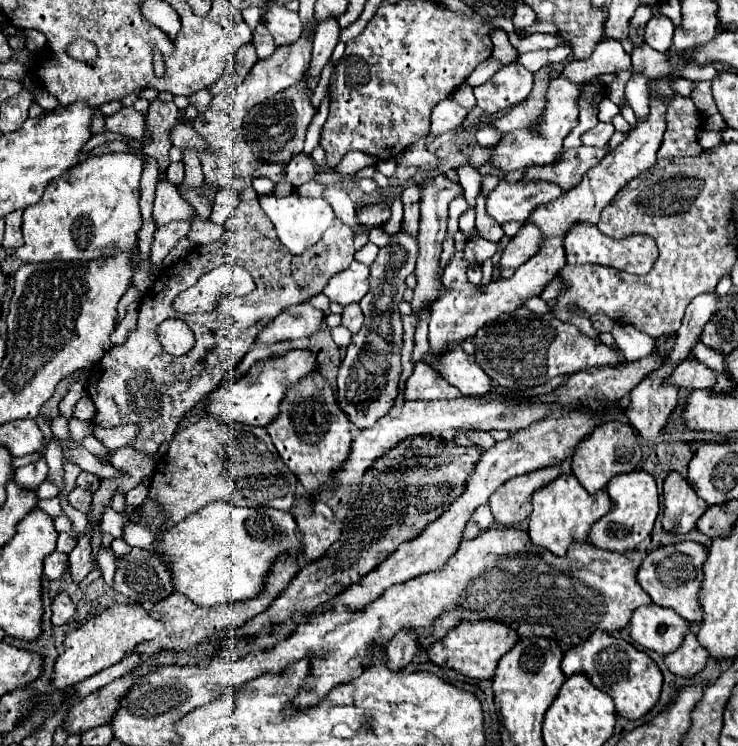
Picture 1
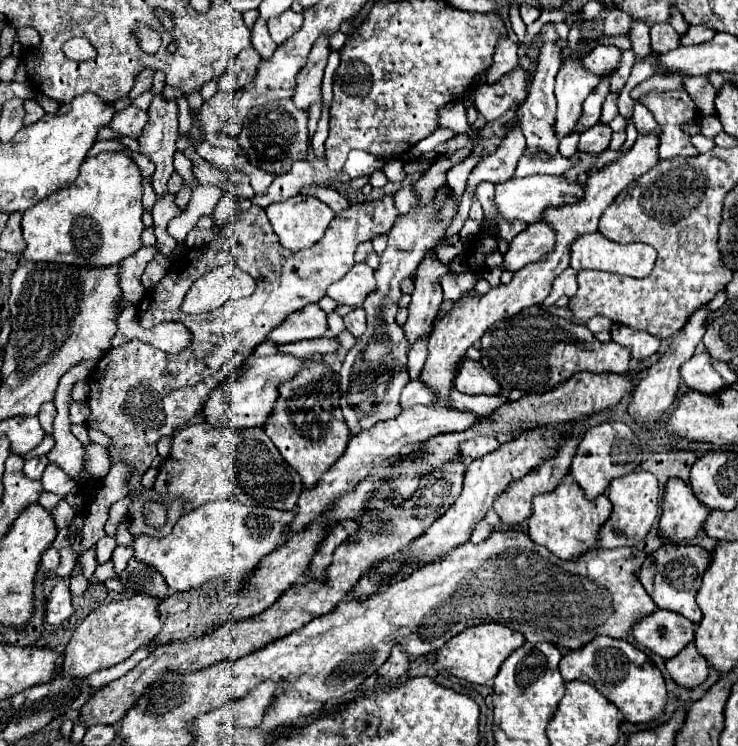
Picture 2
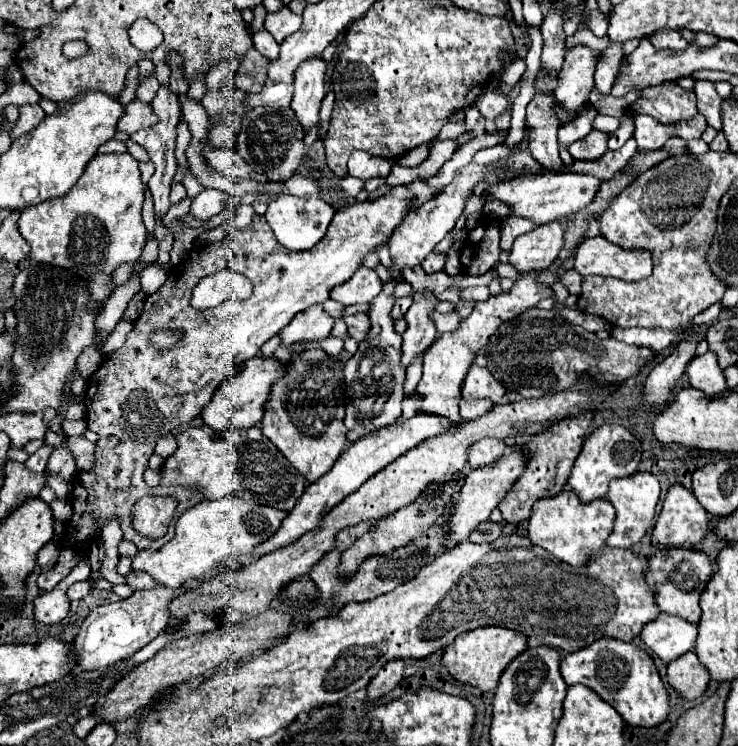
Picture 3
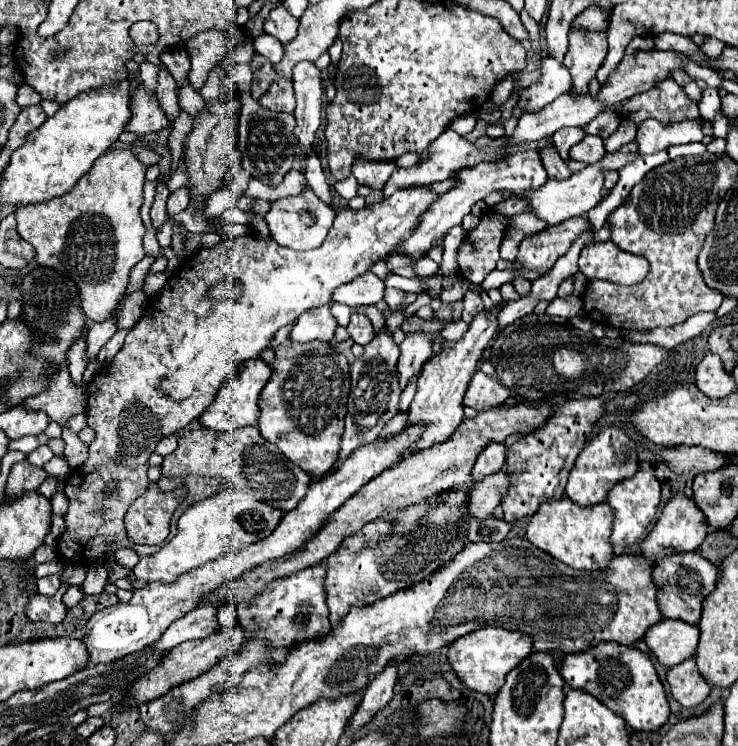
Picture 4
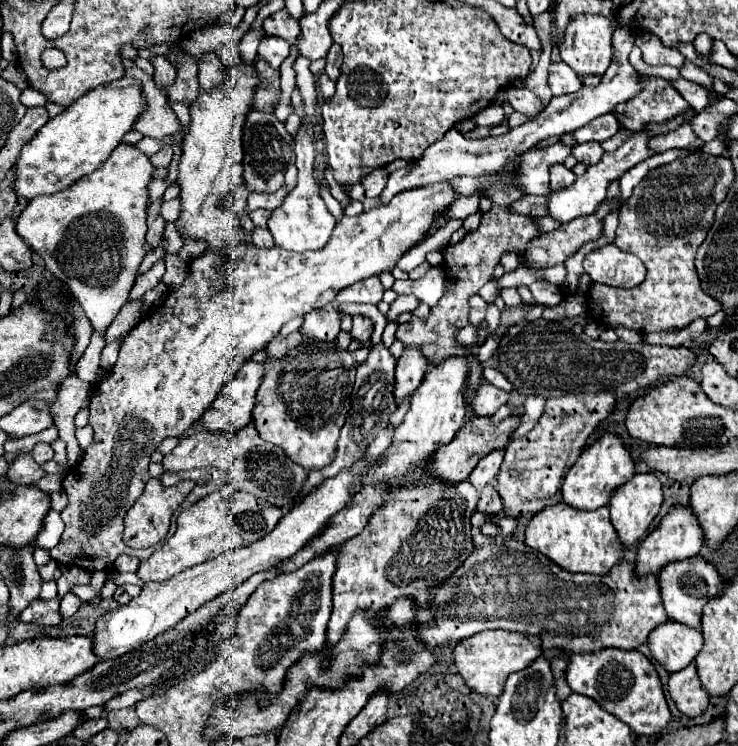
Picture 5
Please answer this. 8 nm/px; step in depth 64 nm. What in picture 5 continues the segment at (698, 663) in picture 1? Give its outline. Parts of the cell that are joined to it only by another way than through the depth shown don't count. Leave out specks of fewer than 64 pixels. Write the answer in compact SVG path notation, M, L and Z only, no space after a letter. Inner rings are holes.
M694 662L692 666L686 666L684 670L670 674L668 692L674 704L678 706L678 710L686 716L702 714L710 700L710 694L706 694L706 690L700 686Z

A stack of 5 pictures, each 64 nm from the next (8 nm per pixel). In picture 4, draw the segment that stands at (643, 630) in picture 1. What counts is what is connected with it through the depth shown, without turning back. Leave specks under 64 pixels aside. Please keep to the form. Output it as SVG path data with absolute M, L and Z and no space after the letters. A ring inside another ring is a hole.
M662 618L660 622L656 622L656 626L650 626L646 630L642 640L658 658L658 662L670 668L680 664L684 658L694 656L698 636L700 636L698 626L672 618Z

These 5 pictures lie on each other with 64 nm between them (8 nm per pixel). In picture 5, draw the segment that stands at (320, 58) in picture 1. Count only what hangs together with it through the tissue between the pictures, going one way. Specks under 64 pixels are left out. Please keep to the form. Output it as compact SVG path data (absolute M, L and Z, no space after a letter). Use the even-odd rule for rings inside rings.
M296 58L294 62L294 70L296 70L296 90L302 96L302 106L304 106L304 118L298 126L296 138L294 138L294 152L296 152L296 168L298 168L298 184L296 188L282 200L282 204L270 212L268 218L268 230L274 236L276 246L284 248L284 250L294 250L294 252L306 252L306 250L320 250L332 230L334 230L334 222L336 218L330 214L330 210L324 206L324 200L318 194L318 186L312 180L312 164L314 164L314 130L318 126L316 120L316 108L318 108L318 84L316 84L316 76L310 72L310 60L304 58Z

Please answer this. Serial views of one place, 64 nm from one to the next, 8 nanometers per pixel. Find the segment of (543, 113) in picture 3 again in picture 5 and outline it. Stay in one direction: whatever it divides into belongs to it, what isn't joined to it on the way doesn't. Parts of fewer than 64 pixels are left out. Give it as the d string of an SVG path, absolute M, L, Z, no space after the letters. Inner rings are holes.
M556 164L556 166L552 166L552 170L550 170L550 186L552 186L554 190L572 184L574 178L576 178L574 172L568 170L568 168L562 166L562 164Z

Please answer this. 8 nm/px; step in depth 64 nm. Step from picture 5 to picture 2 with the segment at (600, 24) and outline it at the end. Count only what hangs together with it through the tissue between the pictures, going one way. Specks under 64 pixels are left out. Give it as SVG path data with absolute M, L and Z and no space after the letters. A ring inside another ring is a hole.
M568 58L556 74L556 124L552 124L556 138L570 134L580 120L582 102L596 88L603 76L590 74L580 66L580 58Z

